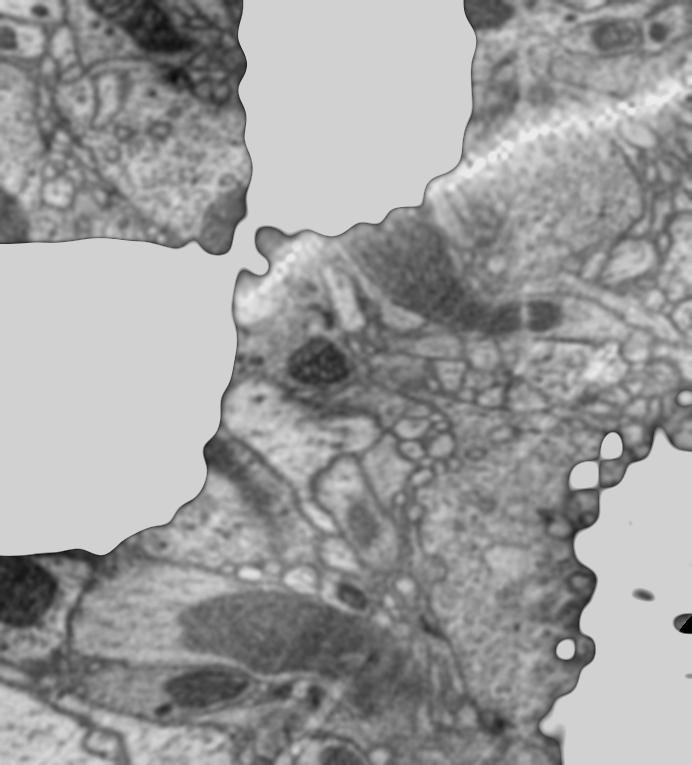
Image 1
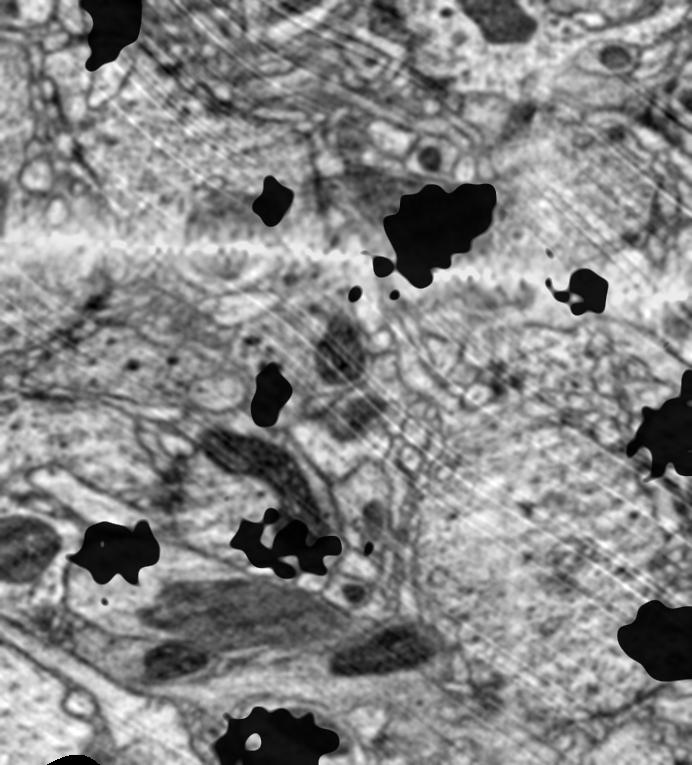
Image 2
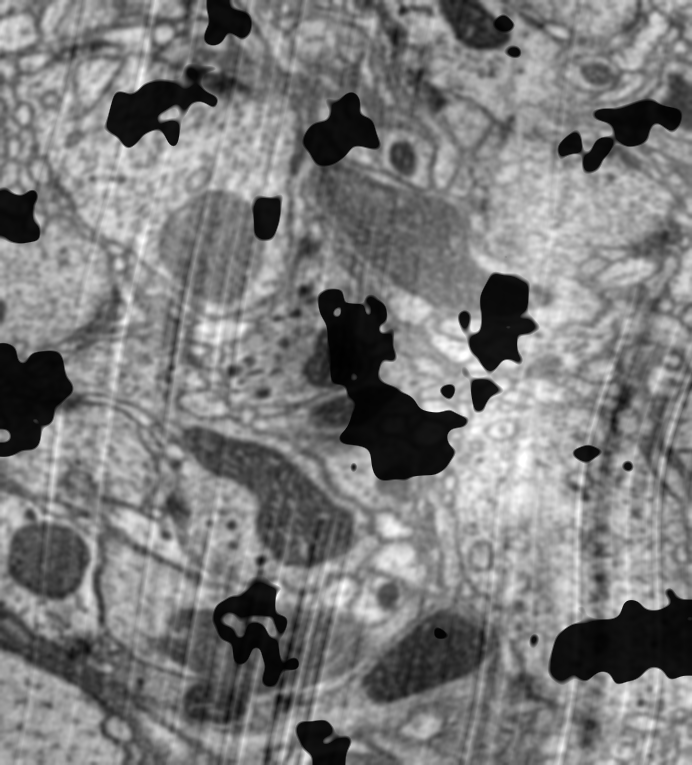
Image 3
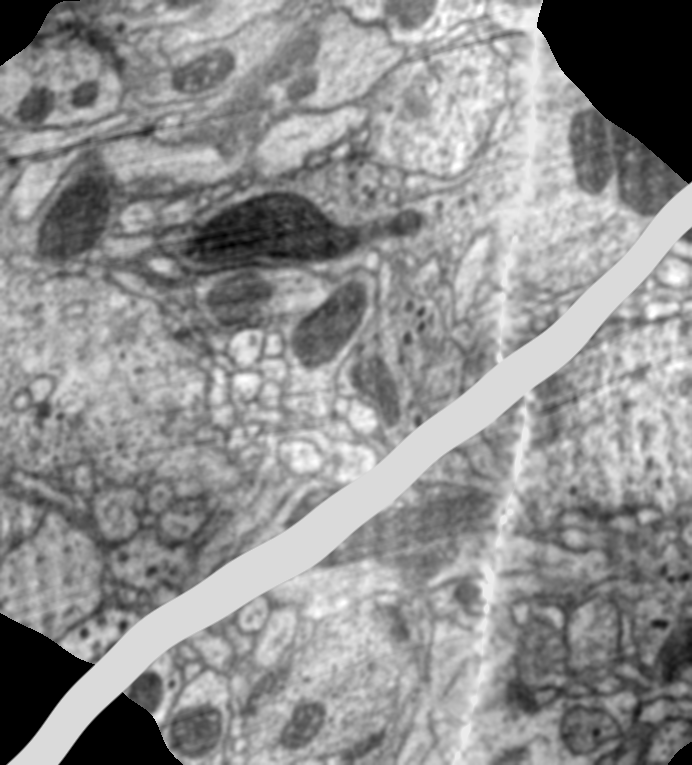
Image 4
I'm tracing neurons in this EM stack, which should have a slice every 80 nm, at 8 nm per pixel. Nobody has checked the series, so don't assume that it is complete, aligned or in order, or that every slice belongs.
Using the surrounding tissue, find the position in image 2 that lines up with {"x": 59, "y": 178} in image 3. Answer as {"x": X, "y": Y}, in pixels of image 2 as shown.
{"x": 85, "y": 159}

